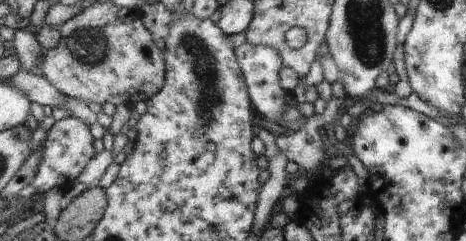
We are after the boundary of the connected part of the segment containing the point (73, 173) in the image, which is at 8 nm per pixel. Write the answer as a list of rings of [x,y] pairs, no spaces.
[[[68,116],[66,119],[57,120],[52,127],[47,127],[47,131],[45,142],[42,145],[44,157],[42,157],[42,163],[33,183],[38,195],[48,193],[50,189],[56,189],[56,187],[67,190],[77,182],[82,171],[85,171],[90,160],[96,155],[94,137],[90,133],[90,127],[78,117]]]

